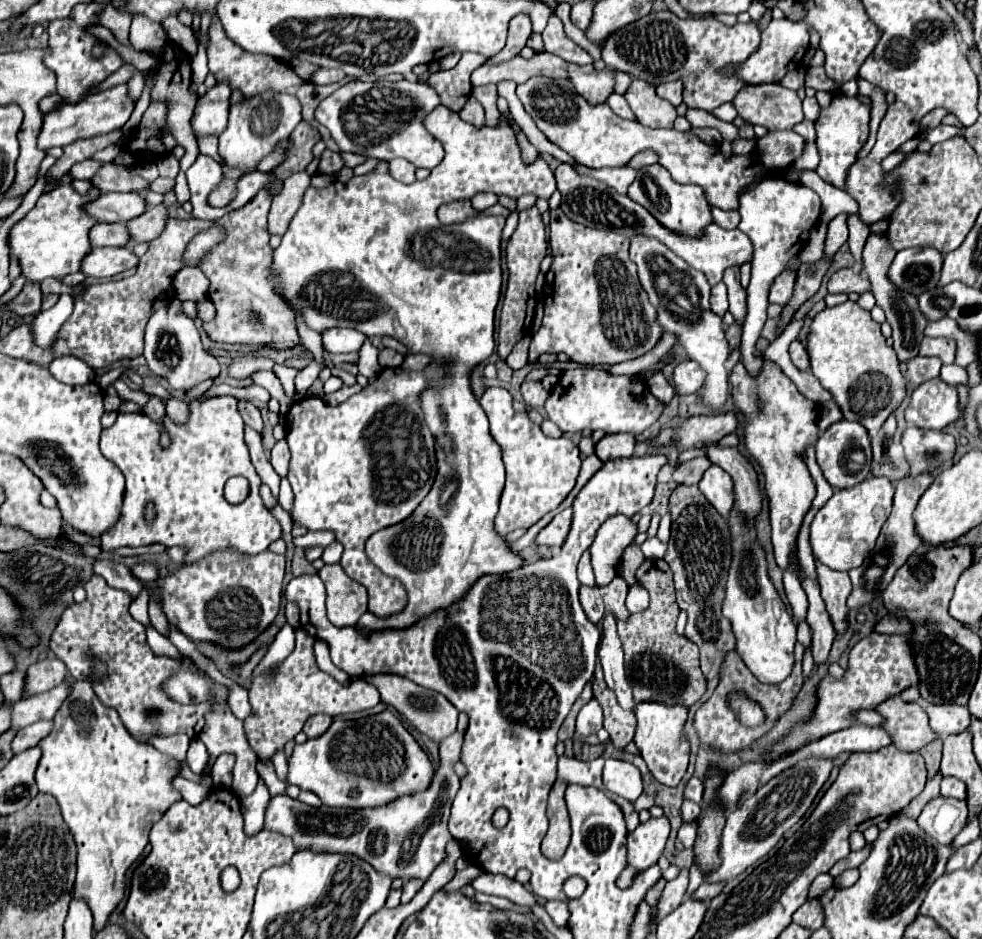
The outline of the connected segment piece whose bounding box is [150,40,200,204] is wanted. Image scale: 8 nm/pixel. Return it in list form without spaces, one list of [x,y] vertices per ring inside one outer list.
[[[170,40],[162,48],[150,52],[150,54],[156,60],[156,64],[150,68],[150,74],[152,74],[152,80],[154,80],[152,90],[150,90],[150,102],[166,102],[168,104],[168,124],[166,126],[168,126],[170,134],[176,138],[176,142],[186,150],[186,154],[180,158],[180,172],[176,176],[176,186],[174,186],[178,202],[184,204],[190,198],[190,190],[188,190],[188,184],[186,184],[186,170],[194,164],[196,156],[200,154],[196,138],[194,138],[192,128],[190,128],[190,120],[194,116],[194,106],[196,106],[196,94],[190,90],[192,68],[186,68],[188,66],[186,52]]]

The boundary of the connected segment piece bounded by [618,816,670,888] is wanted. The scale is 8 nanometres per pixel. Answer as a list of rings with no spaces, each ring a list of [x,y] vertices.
[[[666,816],[650,818],[648,822],[640,824],[634,832],[628,834],[628,866],[632,872],[622,872],[622,876],[618,878],[620,888],[628,888],[636,870],[644,870],[660,858],[668,834],[670,822]]]

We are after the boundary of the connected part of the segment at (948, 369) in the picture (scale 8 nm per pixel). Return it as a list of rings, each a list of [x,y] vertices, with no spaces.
[[[948,364],[948,366],[942,366],[940,378],[942,378],[946,384],[952,384],[952,386],[966,384],[966,370],[960,368],[960,366],[956,366],[956,364]]]

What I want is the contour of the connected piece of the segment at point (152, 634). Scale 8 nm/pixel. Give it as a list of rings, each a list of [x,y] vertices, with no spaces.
[[[152,624],[146,628],[146,636],[148,636],[148,644],[150,644],[150,648],[154,648],[154,652],[162,652],[162,654],[166,654],[166,656],[172,656],[172,658],[178,658],[178,650],[172,646],[172,642],[164,636],[164,634],[160,634]]]

